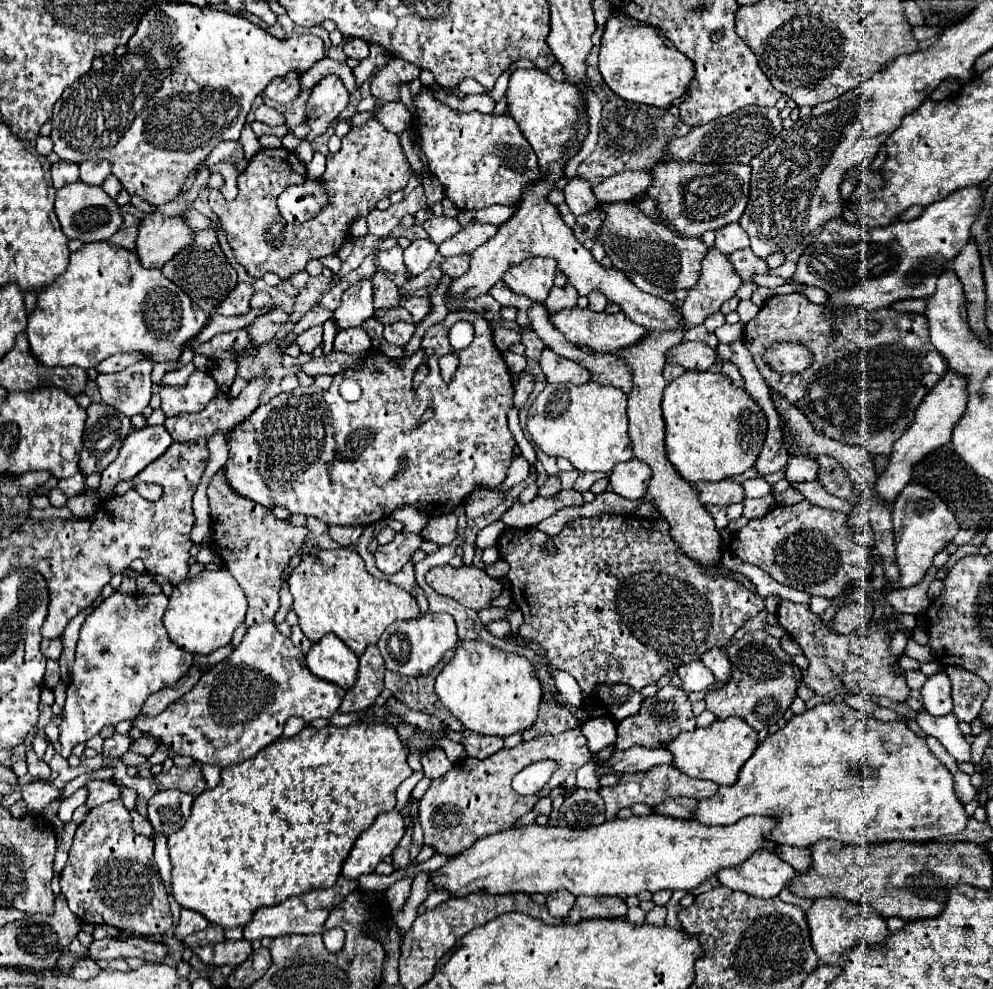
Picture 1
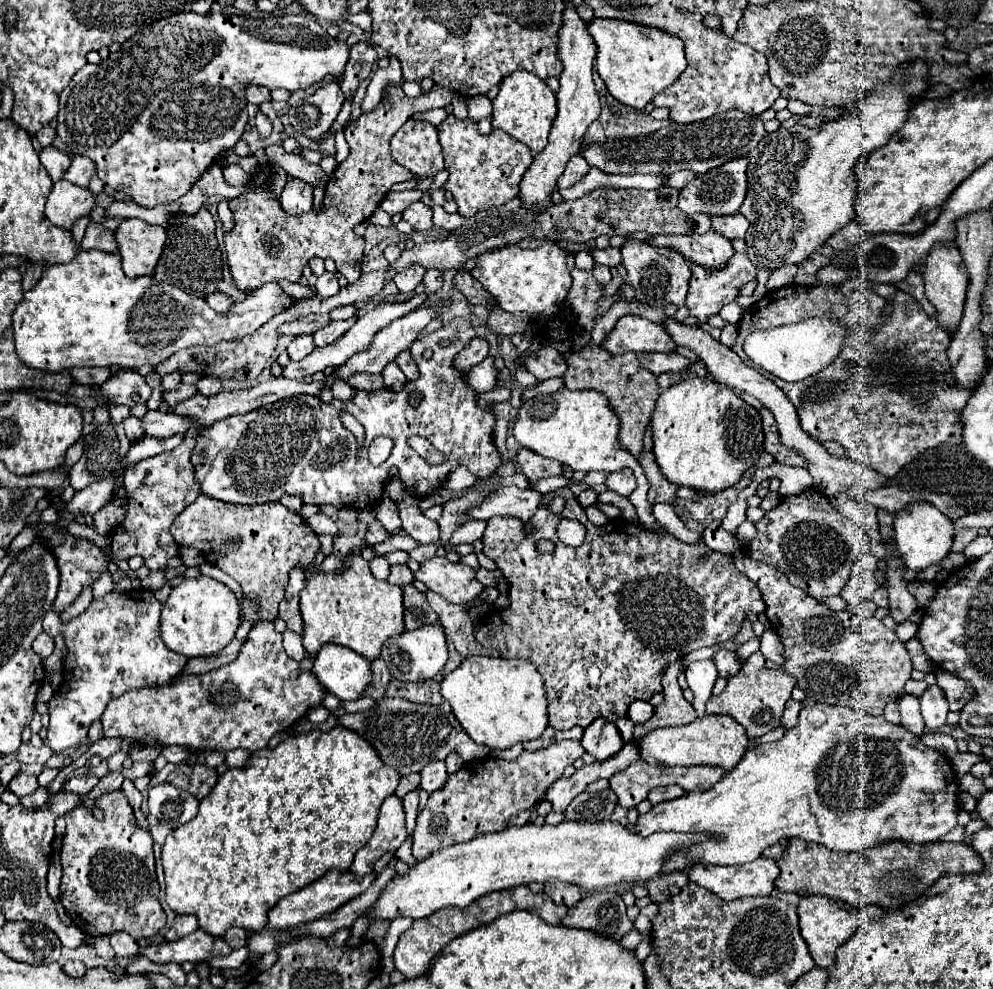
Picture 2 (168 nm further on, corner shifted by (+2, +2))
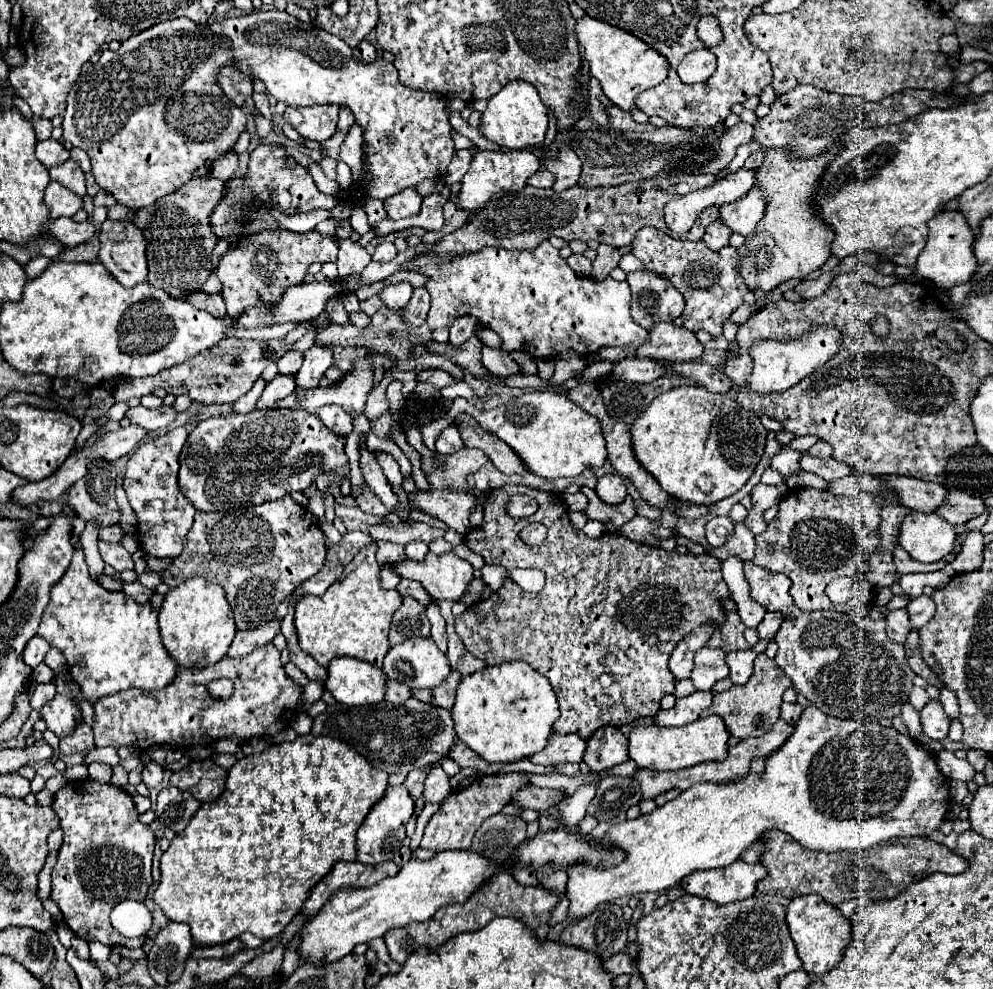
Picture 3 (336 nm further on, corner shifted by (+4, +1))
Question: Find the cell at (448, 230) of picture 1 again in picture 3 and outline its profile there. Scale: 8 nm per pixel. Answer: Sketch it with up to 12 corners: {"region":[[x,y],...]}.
{"region":[[405,188],[385,200],[393,220],[417,216],[423,198]]}

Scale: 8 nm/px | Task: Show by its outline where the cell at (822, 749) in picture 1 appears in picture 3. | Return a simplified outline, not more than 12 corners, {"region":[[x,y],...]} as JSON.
{"region":[[807,706],[763,774],[695,784],[567,872],[569,916],[731,866],[925,838],[935,754]]}

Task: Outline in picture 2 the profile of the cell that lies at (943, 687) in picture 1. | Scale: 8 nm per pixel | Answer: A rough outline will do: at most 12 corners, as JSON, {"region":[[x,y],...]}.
{"region":[[939,687],[921,695],[923,721],[929,731],[945,725],[949,705]]}

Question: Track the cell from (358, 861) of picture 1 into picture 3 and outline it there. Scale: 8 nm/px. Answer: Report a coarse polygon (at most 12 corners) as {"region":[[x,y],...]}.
{"region":[[389,786],[357,832],[357,862],[391,860],[415,804]]}

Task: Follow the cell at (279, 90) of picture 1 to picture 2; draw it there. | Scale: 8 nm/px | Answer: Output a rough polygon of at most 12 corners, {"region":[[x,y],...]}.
{"region":[[247,87],[245,97],[253,105],[271,99],[265,87]]}

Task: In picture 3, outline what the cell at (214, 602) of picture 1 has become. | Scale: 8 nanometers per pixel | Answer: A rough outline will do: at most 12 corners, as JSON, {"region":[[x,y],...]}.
{"region":[[191,578],[165,594],[159,630],[179,666],[227,654],[237,632],[223,588]]}

